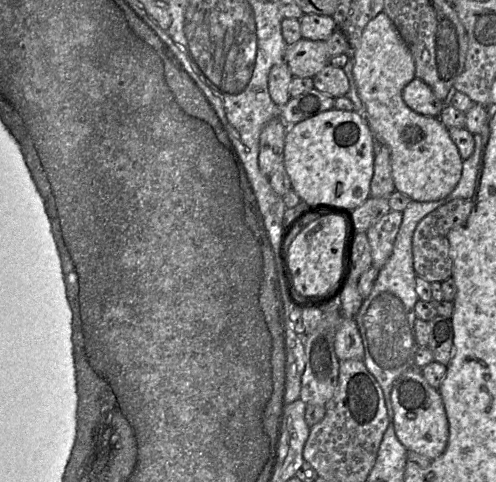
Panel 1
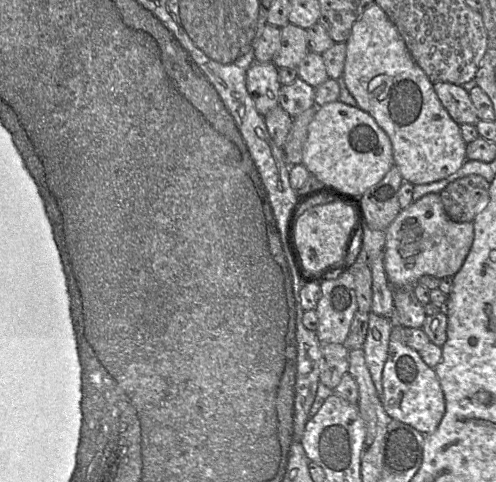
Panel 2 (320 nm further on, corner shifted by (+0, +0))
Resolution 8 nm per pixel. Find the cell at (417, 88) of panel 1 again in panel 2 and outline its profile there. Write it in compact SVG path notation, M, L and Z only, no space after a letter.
M435 82L433 87L440 102L456 123L476 125L480 120L469 92L461 85L450 82Z

